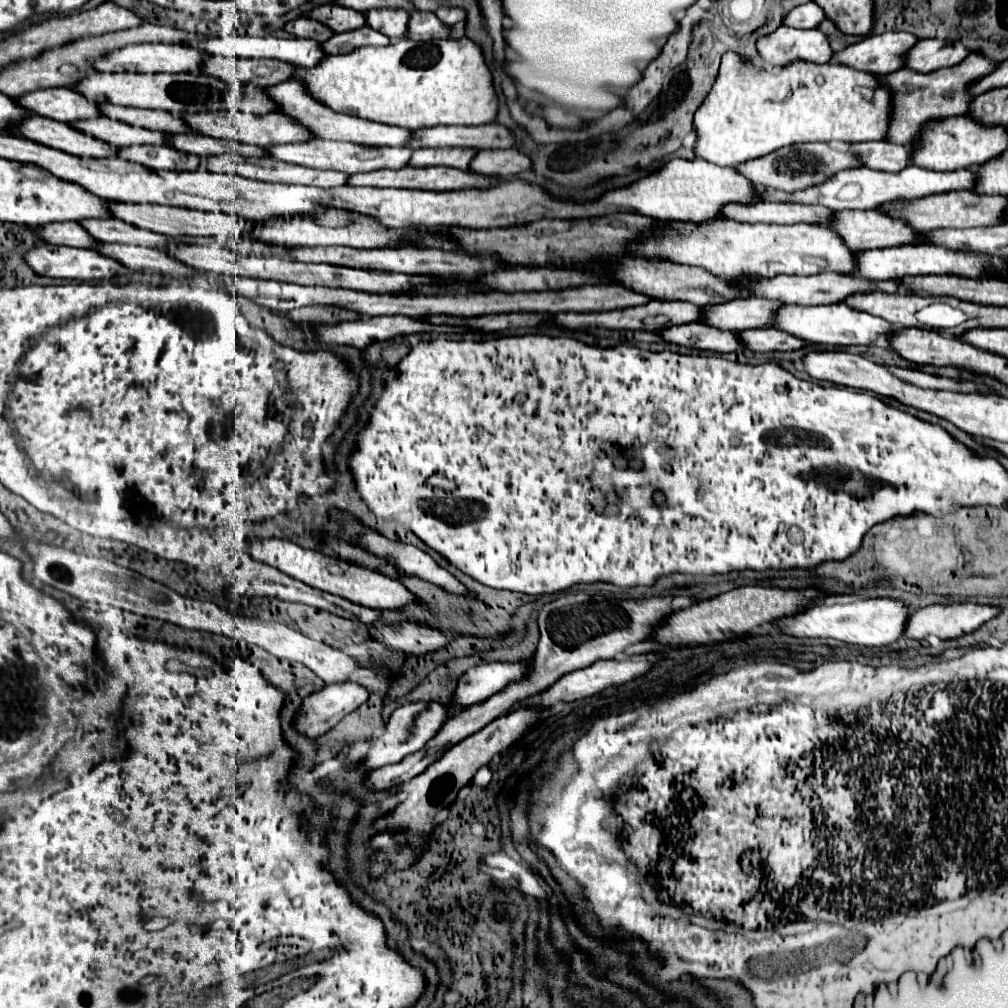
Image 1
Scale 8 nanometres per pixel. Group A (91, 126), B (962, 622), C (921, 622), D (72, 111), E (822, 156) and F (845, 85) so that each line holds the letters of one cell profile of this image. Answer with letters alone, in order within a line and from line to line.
A
B C
D
E
F

